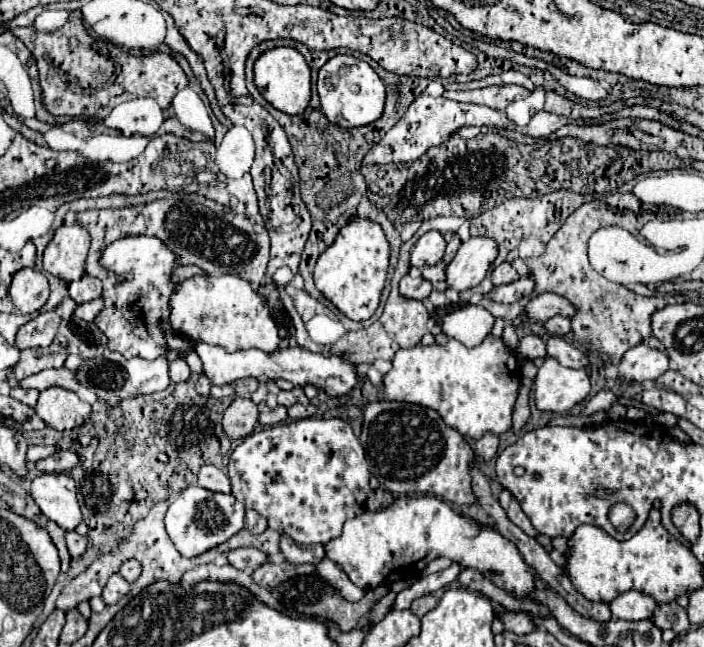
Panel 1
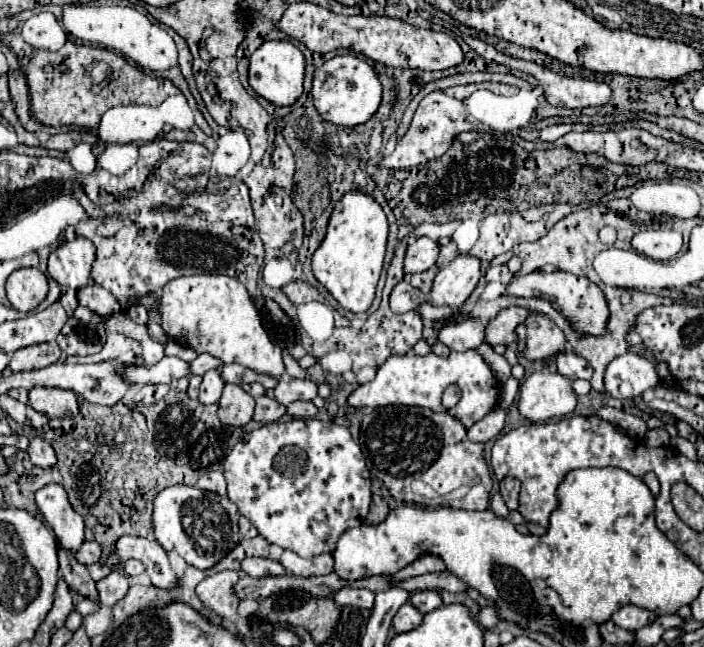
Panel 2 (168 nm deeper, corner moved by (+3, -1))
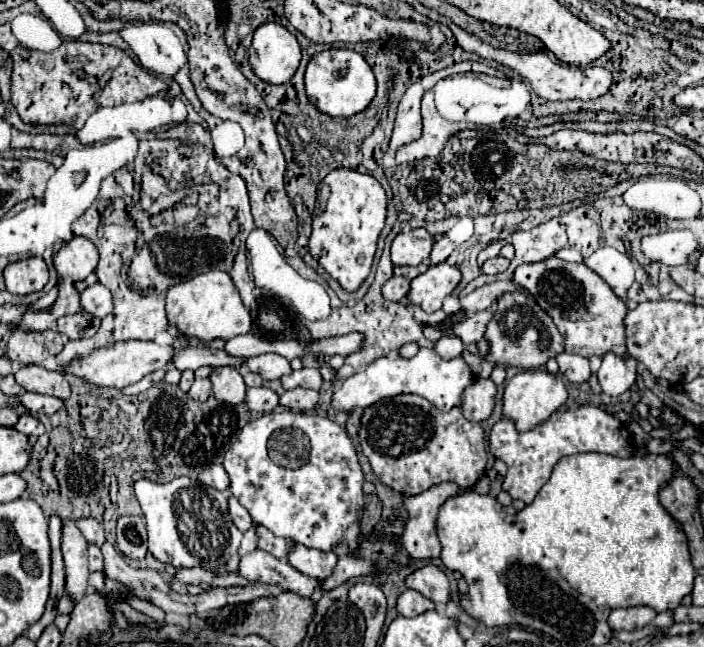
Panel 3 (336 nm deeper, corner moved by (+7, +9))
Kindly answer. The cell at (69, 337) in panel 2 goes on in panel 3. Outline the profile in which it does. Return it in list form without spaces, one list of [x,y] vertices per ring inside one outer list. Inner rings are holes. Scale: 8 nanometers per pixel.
[[[78,311],[72,315],[60,317],[56,325],[58,325],[58,331],[68,339],[84,339],[84,337],[96,335],[96,331],[100,329],[100,319],[86,311]]]

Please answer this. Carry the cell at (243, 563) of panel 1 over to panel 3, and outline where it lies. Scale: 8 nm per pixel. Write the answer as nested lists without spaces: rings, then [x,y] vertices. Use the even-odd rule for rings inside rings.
[[[252,551],[240,557],[238,573],[250,581],[260,581],[266,585],[278,585],[280,589],[288,589],[300,593],[302,597],[312,597],[316,589],[316,579],[302,575],[288,561],[272,557],[266,551]]]

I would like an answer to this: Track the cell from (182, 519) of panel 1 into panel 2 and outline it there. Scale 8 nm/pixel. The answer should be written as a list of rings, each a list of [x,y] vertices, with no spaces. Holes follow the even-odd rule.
[[[174,485],[160,491],[152,503],[154,503],[152,523],[156,541],[166,551],[176,551],[188,565],[196,569],[214,567],[240,541],[238,531],[240,513],[236,505],[226,497],[218,497],[216,493],[208,493],[198,487]]]

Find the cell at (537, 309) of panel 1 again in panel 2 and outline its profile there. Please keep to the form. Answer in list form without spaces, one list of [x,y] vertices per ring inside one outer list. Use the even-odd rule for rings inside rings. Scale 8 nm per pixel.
[[[506,307],[502,309],[490,323],[488,331],[484,331],[484,343],[488,345],[514,345],[516,325],[524,323],[524,319],[530,315],[528,309],[522,307]]]

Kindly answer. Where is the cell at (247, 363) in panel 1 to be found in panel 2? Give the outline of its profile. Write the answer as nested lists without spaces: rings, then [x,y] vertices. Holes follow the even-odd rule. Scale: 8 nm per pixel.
[[[212,369],[204,375],[204,381],[200,385],[200,395],[198,395],[198,401],[204,403],[204,405],[210,405],[210,403],[218,403],[220,395],[222,395],[222,387],[224,387],[224,381],[220,379],[220,373],[218,369]]]

